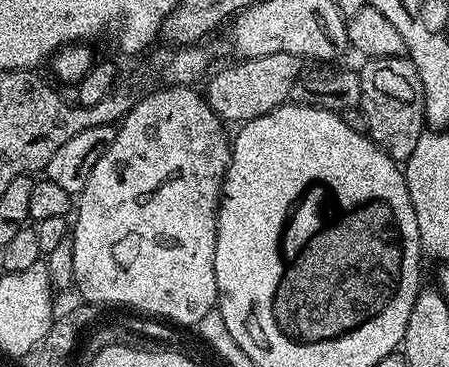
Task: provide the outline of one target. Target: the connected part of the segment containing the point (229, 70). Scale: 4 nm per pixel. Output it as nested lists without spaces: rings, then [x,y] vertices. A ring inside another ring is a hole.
[[[269,53],[269,57],[234,62],[221,68],[215,76],[212,74],[206,80],[205,90],[205,98],[211,108],[228,124],[242,125],[283,106],[291,99],[291,86],[301,75],[301,61],[289,53]]]

